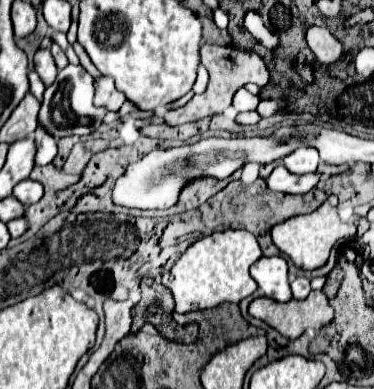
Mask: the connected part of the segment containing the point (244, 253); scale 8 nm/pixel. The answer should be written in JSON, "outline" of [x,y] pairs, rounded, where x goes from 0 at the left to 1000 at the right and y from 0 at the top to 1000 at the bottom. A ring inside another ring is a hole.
{"outline":[[[596,591],[548,607],[511,627],[473,679],[436,704],[436,730],[463,751],[468,797],[479,807],[511,797],[575,792],[596,776],[639,781],[650,766],[687,746],[682,720],[666,704],[676,674],[698,663],[698,638],[687,612],[660,591]]]}

